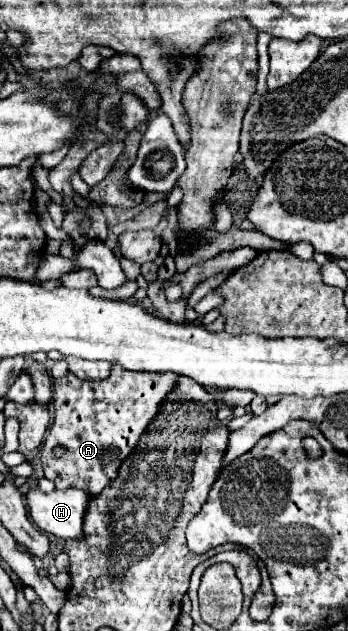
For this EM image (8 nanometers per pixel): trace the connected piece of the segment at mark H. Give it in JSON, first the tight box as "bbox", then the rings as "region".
{"bbox":[26,488,90,538],"region":[[[32,488],[26,494],[32,522],[46,534],[56,538],[82,538],[82,520],[90,496],[84,490],[68,488],[50,494]]]}

